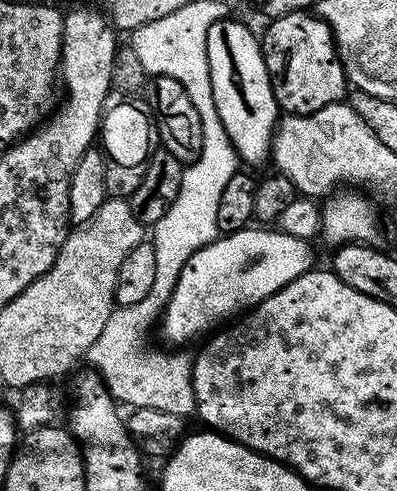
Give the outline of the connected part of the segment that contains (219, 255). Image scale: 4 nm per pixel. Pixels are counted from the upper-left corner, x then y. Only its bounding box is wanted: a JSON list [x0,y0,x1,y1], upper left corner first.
[160,226,314,345]

